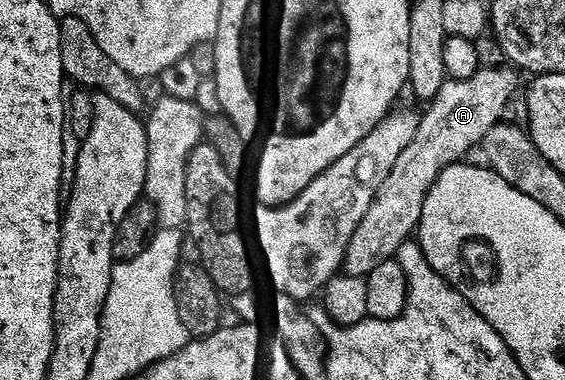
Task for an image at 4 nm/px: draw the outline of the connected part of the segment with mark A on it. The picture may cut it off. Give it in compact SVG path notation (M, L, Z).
M511 66L480 68L468 80L448 78L443 83L437 98L430 101L428 108L431 109L422 113L417 138L401 150L389 178L385 178L376 200L349 242L343 262L346 275L369 277L381 262L398 257L401 246L418 233L425 198L441 174L449 166L466 161L470 157L467 155L482 145L489 130L506 117L503 115L519 88L518 75L520 73Z

